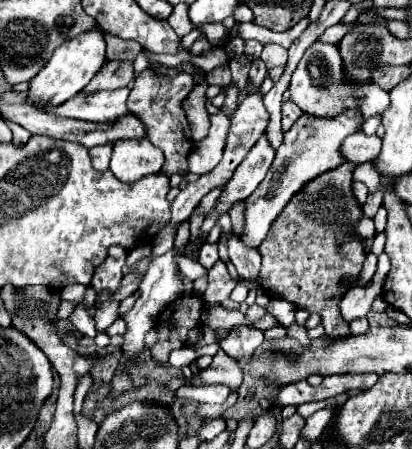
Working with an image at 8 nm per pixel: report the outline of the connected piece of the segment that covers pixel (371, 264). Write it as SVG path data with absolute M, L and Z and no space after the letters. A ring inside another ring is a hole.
M368 253L366 261L364 261L364 269L362 269L362 273L360 273L354 280L350 280L346 277L343 279L343 282L350 281L351 287L364 287L364 285L366 285L366 283L370 283L370 281L372 281L372 277L374 277L376 261L378 261L378 257L376 257L374 253Z

